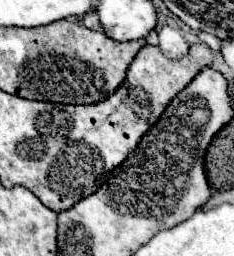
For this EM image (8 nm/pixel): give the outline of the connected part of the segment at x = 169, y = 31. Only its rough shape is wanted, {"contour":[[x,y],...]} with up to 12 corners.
{"contour":[[170,26],[158,30],[164,56],[182,58],[190,44]]}

